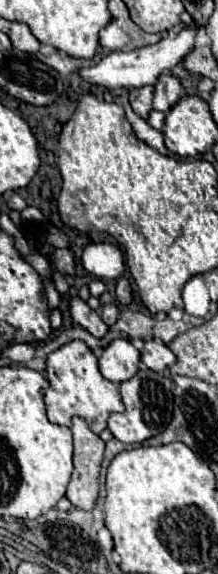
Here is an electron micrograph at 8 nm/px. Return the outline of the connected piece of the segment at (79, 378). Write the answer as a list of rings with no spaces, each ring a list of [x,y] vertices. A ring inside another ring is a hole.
[[[70,341],[52,351],[46,359],[46,379],[50,383],[50,387],[44,389],[46,415],[56,425],[70,427],[70,419],[78,415],[86,419],[94,433],[100,433],[106,429],[106,419],[110,413],[124,411],[118,385],[102,377],[98,371],[98,359],[84,341]]]

